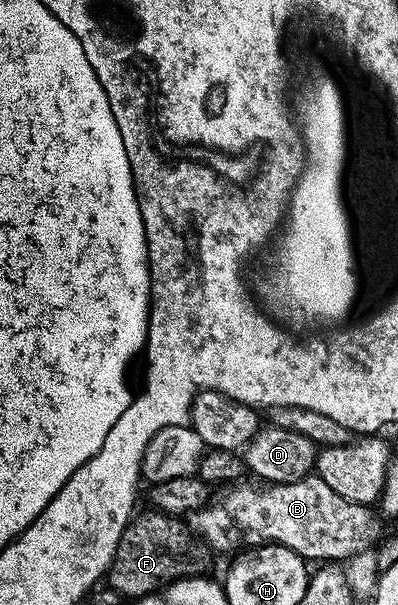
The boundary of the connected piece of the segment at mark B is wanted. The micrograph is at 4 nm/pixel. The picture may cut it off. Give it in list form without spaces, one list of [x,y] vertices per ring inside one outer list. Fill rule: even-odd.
[[[317,474],[291,484],[263,483],[258,486],[262,488],[246,483],[227,487],[219,500],[217,497],[189,517],[190,531],[215,553],[234,554],[243,546],[279,544],[295,551],[307,562],[345,562],[357,552],[375,547],[371,509],[365,504],[346,501]]]

